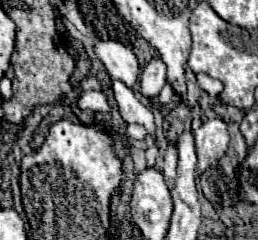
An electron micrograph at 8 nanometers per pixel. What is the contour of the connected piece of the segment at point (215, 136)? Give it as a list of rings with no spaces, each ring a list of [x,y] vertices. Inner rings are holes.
[[[222,118],[208,120],[198,130],[194,130],[194,140],[198,152],[198,170],[204,172],[226,154],[230,144],[228,126]]]

